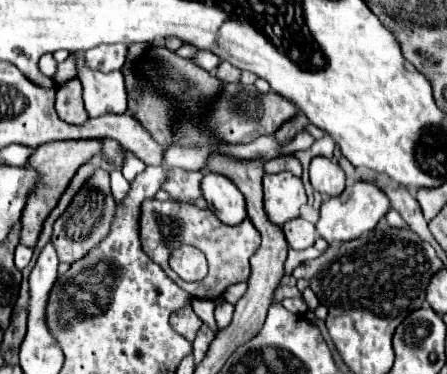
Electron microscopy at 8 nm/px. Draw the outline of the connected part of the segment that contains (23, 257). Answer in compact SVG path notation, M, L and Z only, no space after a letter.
M18 244L16 246L16 268L18 270L24 270L28 266L30 258L32 258L32 248L26 248L26 246Z

